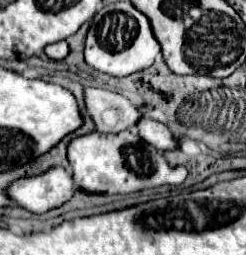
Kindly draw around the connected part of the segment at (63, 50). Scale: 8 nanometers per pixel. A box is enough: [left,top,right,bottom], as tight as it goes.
[45,41,69,59]

